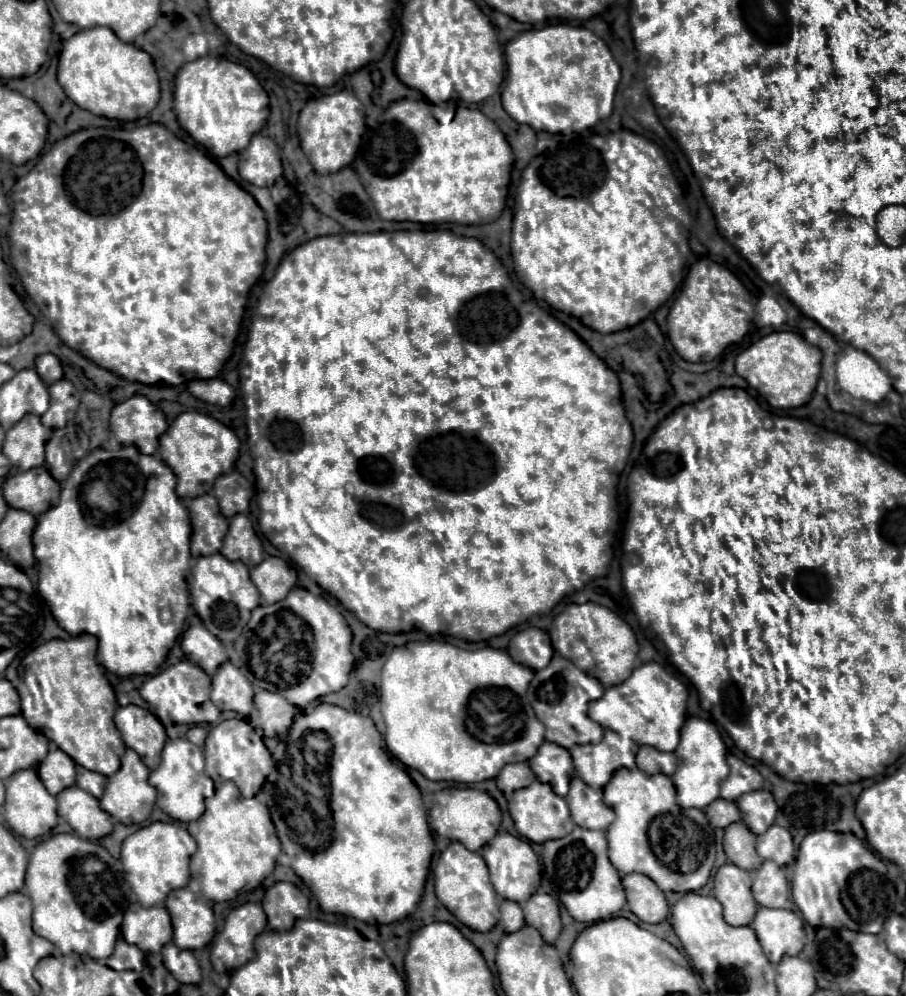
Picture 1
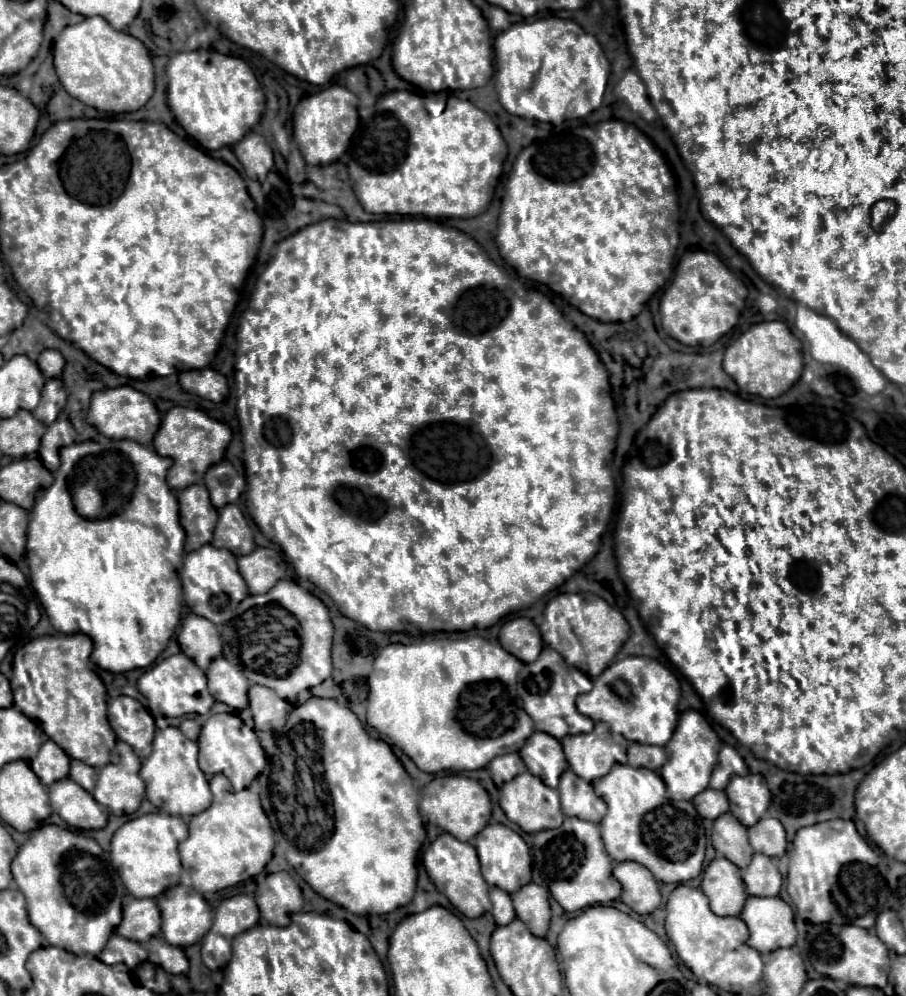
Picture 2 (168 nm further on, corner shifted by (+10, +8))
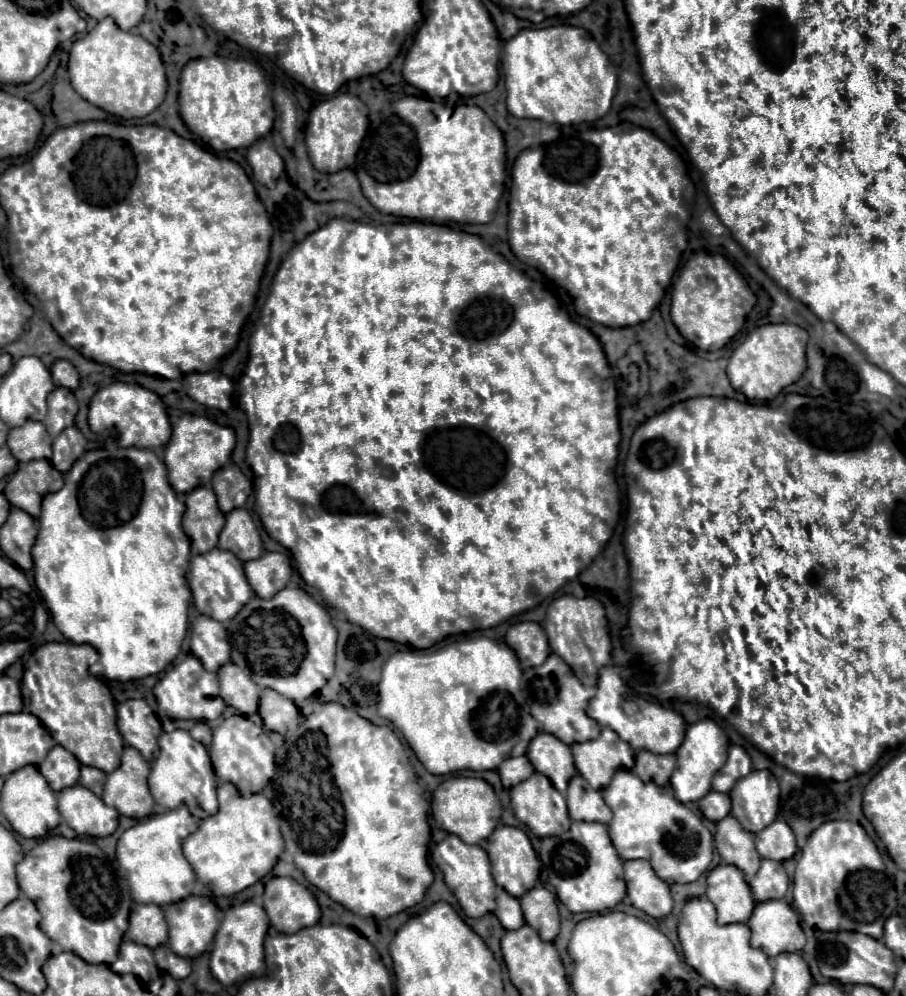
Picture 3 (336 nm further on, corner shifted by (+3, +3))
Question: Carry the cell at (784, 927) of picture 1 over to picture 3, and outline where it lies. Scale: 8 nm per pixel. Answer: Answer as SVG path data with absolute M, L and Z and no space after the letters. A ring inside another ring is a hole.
M784 900L758 902L748 926L752 930L752 948L764 950L768 956L800 952L806 944L806 936L800 928L800 916Z

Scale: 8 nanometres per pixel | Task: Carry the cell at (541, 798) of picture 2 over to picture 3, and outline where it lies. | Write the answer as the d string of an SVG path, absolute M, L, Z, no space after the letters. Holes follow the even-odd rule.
M534 772L528 780L516 784L516 788L510 788L510 804L514 816L528 826L528 830L540 838L544 836L560 836L560 832L566 832L570 828L570 816L566 808L566 796L556 792L552 788L552 782L546 776L540 776Z

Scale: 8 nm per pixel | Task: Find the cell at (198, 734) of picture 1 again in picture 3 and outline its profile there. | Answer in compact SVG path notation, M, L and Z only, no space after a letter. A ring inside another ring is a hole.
M198 722L198 724L194 724L194 726L192 726L192 730L190 730L190 736L192 736L194 740L202 742L204 746L210 746L212 732L210 732L210 728L208 728L204 722Z

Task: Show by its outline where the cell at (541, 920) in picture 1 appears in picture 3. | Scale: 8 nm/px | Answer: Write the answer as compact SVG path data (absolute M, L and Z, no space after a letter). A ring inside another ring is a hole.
M532 888L520 898L524 920L528 926L536 928L542 940L552 942L558 934L560 916L556 906L556 896L546 888Z

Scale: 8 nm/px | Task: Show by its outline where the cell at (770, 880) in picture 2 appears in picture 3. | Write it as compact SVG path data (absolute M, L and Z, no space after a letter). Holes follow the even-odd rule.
M762 860L760 870L750 880L750 888L756 902L780 900L784 898L788 886L790 886L790 880L788 880L788 874L784 872L782 862L774 862L774 860Z

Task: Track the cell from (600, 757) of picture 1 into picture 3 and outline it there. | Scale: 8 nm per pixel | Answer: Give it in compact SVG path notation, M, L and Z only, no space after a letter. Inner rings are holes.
M602 738L572 744L572 756L580 776L588 780L588 784L592 784L592 788L596 790L608 786L616 770L622 768L616 746L604 742Z

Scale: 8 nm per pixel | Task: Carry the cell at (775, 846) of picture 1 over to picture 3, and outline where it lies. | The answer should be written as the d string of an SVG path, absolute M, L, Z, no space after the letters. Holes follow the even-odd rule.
M772 822L768 828L760 830L754 838L756 850L762 858L784 862L794 856L796 852L796 838L792 828L786 822Z

